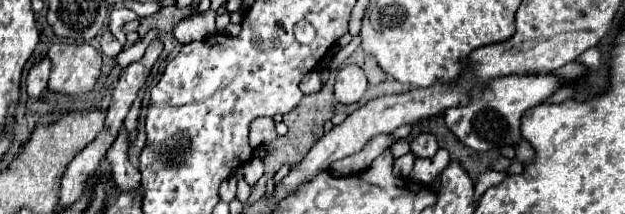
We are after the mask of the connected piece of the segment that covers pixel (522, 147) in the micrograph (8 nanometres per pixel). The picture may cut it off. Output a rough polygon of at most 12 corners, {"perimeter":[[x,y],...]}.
{"perimeter":[[526,139],[518,143],[516,157],[526,163],[534,157],[534,149]]}

